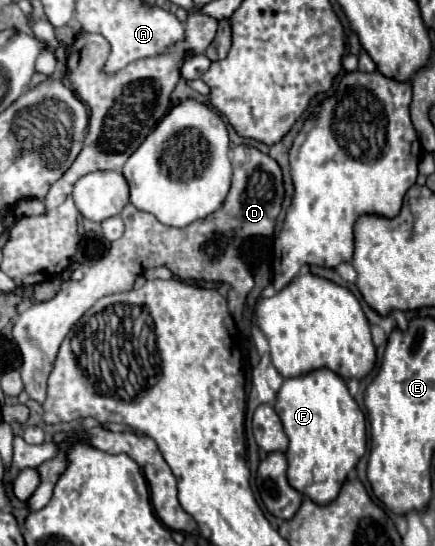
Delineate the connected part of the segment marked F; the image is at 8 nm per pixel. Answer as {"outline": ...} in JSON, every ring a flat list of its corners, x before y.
{"outline":[[327,367,287,377,277,393,275,411,289,437,285,451,289,485,309,495,315,503,333,501,367,449,365,415,349,395,345,379]]}

